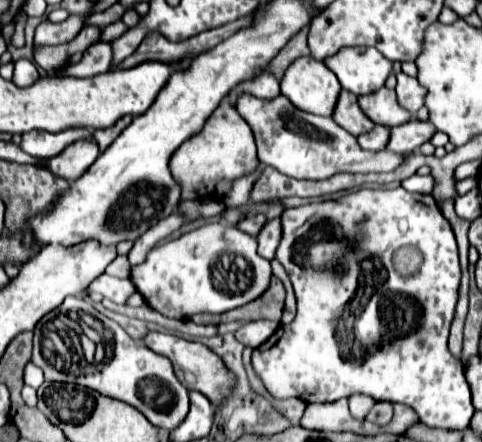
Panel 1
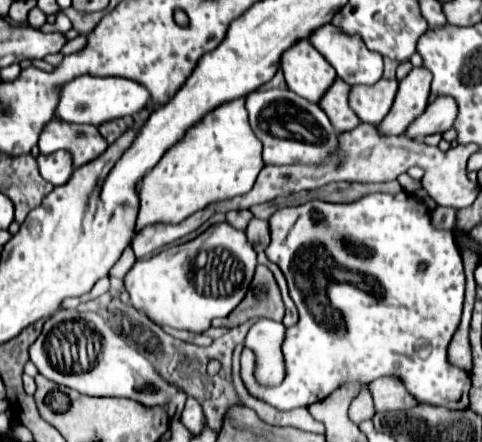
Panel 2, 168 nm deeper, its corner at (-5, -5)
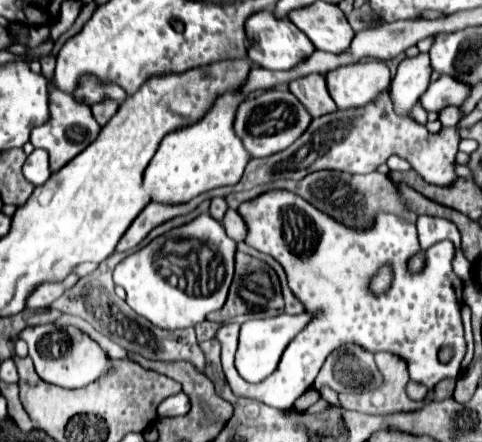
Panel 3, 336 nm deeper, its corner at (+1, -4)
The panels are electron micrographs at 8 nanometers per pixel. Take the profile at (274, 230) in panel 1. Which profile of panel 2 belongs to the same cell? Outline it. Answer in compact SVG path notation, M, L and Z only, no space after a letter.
M252 217L246 227L246 239L254 247L254 251L264 251L264 247L268 247L268 241L270 241L268 221L260 221Z

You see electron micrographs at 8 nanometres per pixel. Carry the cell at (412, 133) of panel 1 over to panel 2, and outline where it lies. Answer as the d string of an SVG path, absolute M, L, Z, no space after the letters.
M440 95L434 97L426 111L406 129L406 135L414 139L422 139L430 133L444 133L454 125L454 119L458 115L458 105L452 97Z

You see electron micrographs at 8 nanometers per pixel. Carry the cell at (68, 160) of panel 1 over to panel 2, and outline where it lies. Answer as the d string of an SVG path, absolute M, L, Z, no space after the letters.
M54 151L49 155L40 154L38 168L40 175L52 185L64 185L74 171L68 151Z

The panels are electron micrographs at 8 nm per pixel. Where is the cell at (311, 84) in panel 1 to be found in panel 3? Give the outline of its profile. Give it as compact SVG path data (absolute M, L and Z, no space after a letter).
M258 12L252 14L246 22L246 36L250 38L250 50L248 50L248 58L268 70L292 70L296 66L300 66L308 56L314 54L314 46L312 42L308 42L308 38L304 38L304 34L300 34L300 30L296 30L296 26L292 26L292 22L286 20L276 20L270 12Z

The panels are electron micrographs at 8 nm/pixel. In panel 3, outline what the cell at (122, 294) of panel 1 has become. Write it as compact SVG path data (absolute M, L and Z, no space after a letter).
M76 274L68 276L62 284L42 284L34 290L32 298L28 298L28 308L30 310L42 310L42 308L50 308L52 302L56 298L60 298L66 290L70 290L80 278Z

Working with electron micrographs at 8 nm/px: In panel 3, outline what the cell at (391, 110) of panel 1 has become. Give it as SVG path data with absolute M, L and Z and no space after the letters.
M358 62L326 74L328 92L340 110L374 102L390 88L390 70L384 62Z

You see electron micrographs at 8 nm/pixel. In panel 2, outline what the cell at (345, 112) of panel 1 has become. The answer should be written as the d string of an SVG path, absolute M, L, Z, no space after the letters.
M334 79L334 83L328 87L328 91L318 101L318 105L322 107L322 111L326 111L334 129L340 133L350 131L360 123L354 111L350 111L348 91L350 91L350 85L342 83L342 79Z

